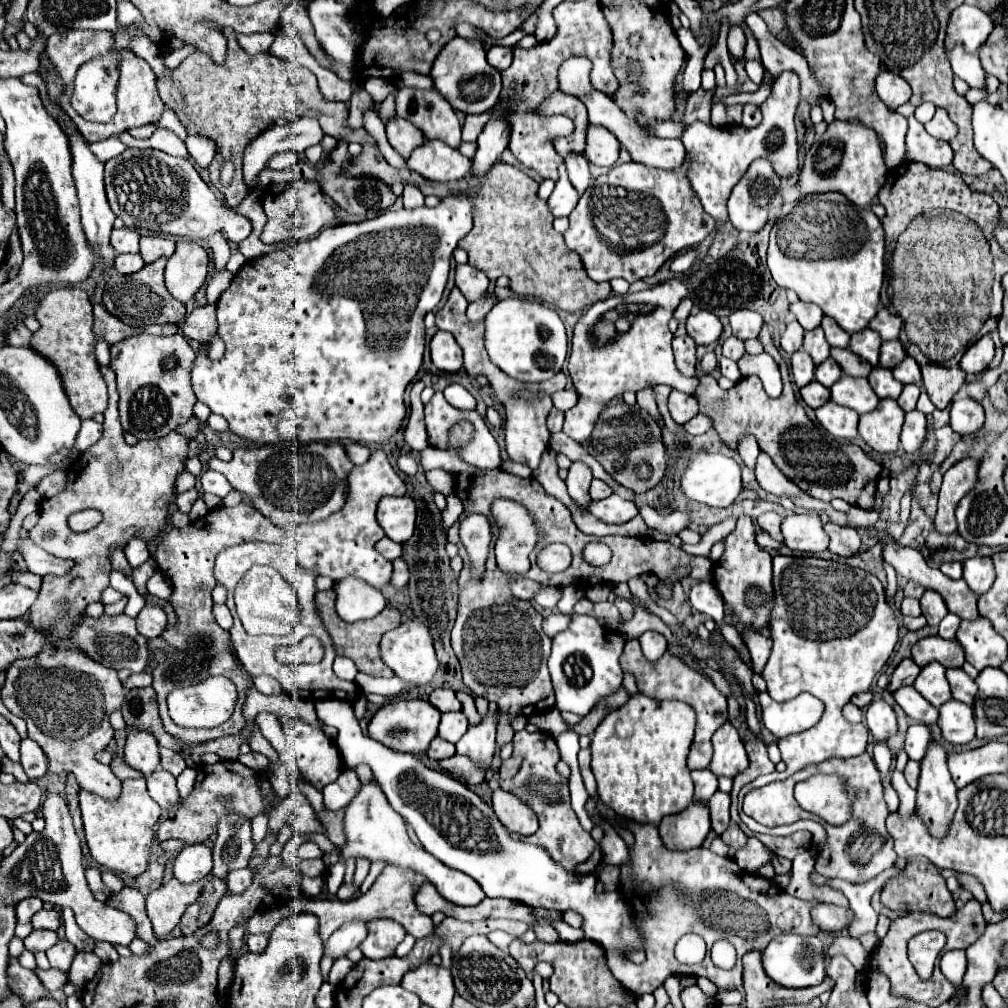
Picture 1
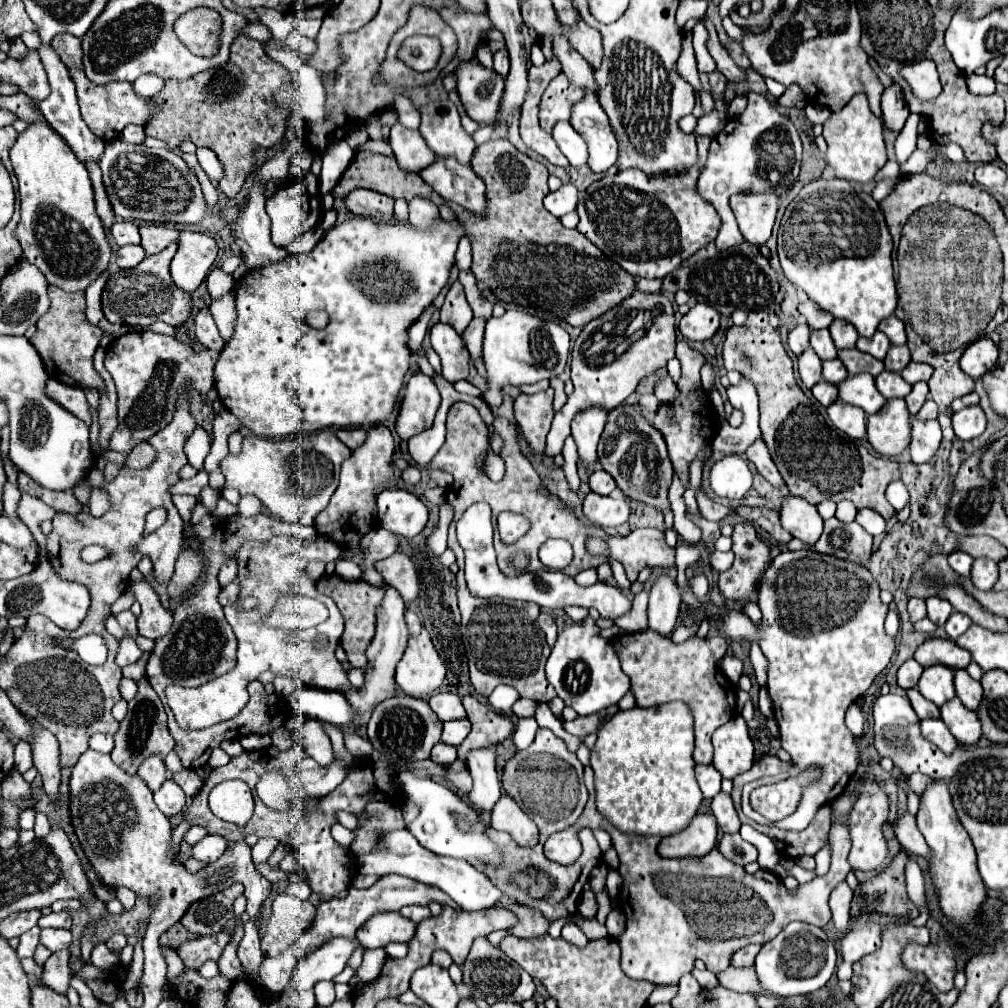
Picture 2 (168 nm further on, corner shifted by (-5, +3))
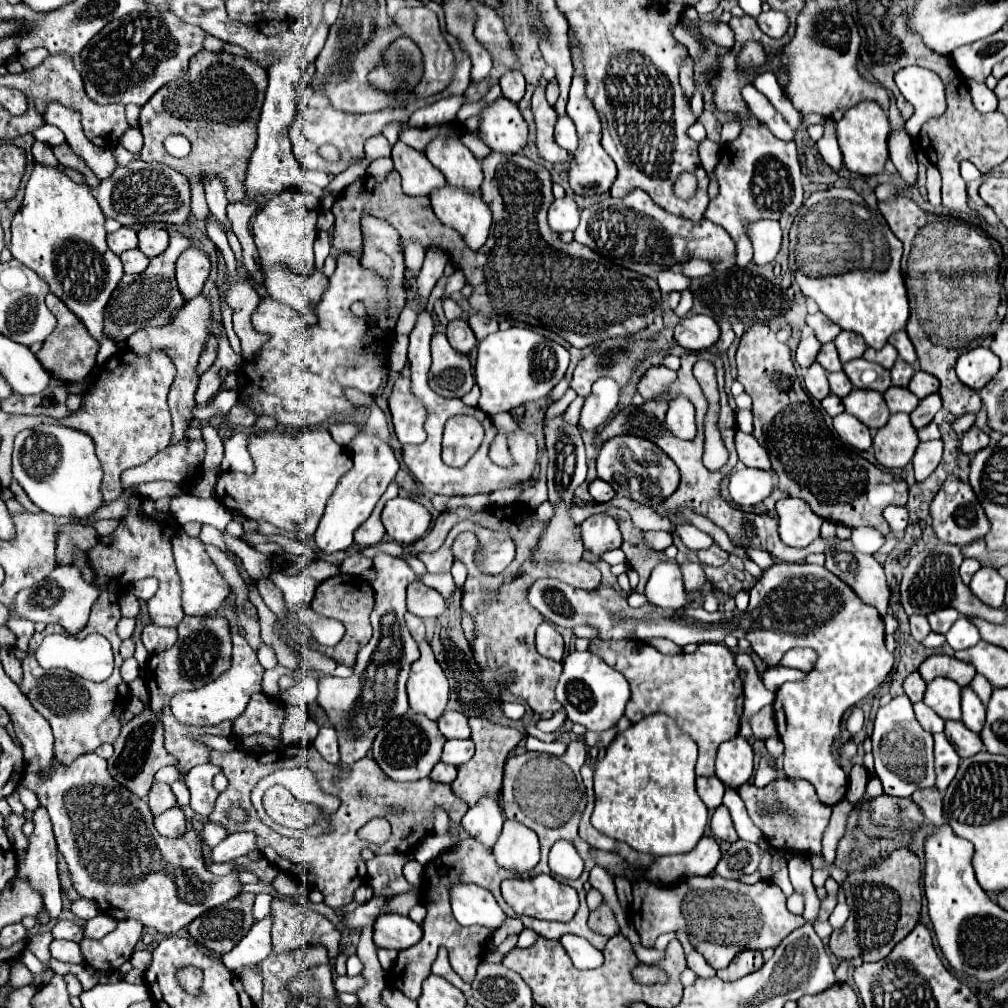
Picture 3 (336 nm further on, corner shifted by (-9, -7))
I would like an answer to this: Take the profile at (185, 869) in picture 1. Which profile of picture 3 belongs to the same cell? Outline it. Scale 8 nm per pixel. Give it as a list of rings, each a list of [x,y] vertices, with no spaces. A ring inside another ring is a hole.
[[[236,832],[212,848],[212,860],[214,862],[232,862],[240,856],[246,856],[252,850],[256,850],[256,834],[254,832]]]

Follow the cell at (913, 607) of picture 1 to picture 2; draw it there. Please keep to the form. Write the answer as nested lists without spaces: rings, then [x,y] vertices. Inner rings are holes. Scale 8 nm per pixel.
[[[910,598],[910,602],[908,602],[908,612],[910,612],[912,622],[926,618],[926,602],[924,602],[922,598]]]

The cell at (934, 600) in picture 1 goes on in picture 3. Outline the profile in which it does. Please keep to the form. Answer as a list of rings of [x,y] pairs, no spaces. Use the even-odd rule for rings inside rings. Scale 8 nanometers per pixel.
[[[944,608],[944,610],[936,610],[936,612],[928,614],[928,622],[930,622],[932,630],[938,634],[946,634],[958,618],[960,618],[960,614],[954,608]]]

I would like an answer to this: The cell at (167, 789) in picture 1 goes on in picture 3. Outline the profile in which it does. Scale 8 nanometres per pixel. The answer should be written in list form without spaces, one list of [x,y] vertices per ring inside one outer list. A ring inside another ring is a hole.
[[[172,808],[154,818],[156,830],[166,838],[180,838],[186,832],[186,818],[180,808]]]

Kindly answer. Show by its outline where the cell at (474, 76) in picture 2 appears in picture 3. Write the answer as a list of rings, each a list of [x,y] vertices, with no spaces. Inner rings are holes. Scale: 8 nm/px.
[[[506,98],[496,100],[482,114],[478,128],[480,138],[500,154],[518,154],[528,142],[528,124],[524,122],[518,106]]]

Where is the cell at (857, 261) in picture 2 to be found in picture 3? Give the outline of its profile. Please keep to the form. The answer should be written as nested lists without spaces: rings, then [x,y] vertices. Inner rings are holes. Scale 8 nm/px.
[[[828,188],[812,194],[798,210],[790,228],[790,268],[804,296],[812,298],[820,310],[842,330],[860,334],[868,346],[880,350],[894,332],[906,328],[910,304],[900,268],[902,242],[892,234],[884,216],[872,210],[852,188]]]

